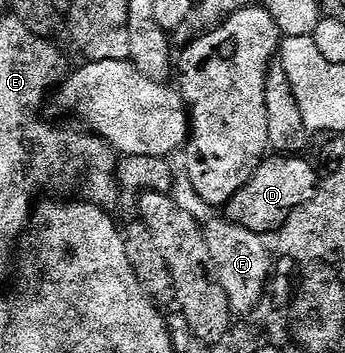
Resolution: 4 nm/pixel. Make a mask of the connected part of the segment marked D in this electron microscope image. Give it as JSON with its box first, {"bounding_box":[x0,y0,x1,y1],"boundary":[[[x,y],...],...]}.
{"bounding_box":[224,155,319,235],"boundary":[[[301,155],[266,156],[254,171],[253,178],[224,206],[224,216],[252,233],[268,235],[272,229],[273,232],[280,230],[291,211],[311,200],[317,190],[319,176],[313,170],[314,162],[305,159]]]}

